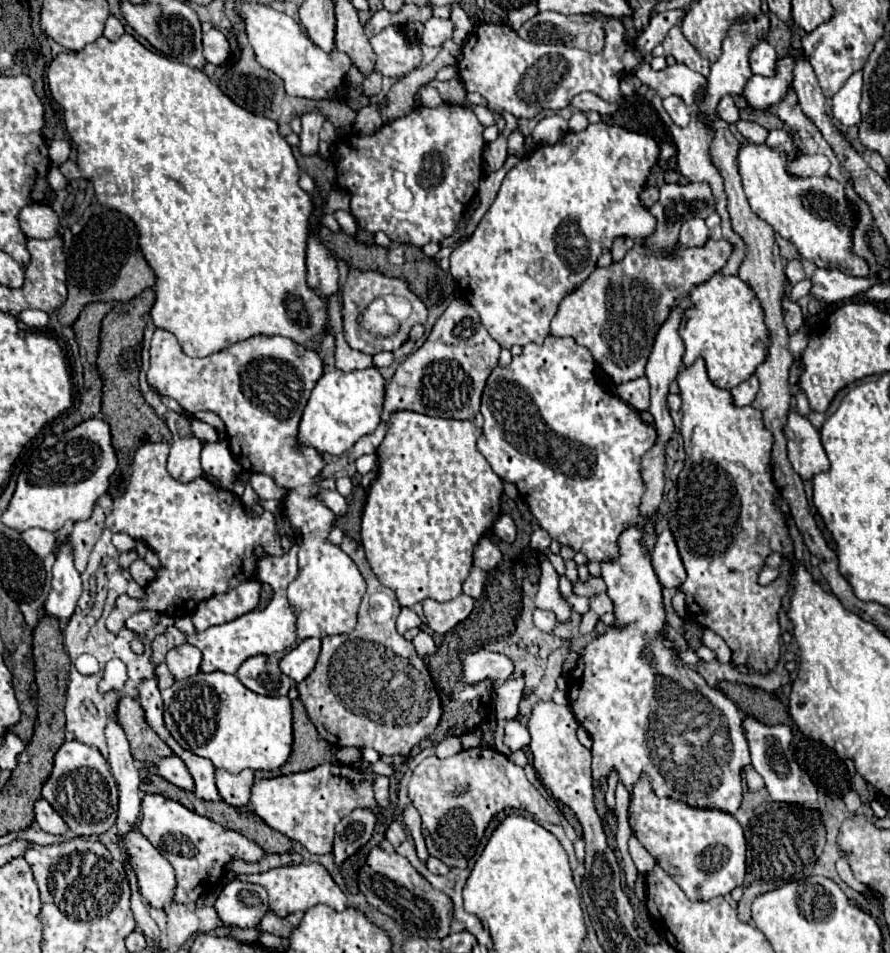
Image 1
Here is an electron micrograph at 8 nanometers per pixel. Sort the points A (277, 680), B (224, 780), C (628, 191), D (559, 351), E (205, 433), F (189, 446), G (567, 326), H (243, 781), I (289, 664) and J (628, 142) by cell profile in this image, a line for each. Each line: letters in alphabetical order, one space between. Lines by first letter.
A
B H
C J
D
E
F
G
I

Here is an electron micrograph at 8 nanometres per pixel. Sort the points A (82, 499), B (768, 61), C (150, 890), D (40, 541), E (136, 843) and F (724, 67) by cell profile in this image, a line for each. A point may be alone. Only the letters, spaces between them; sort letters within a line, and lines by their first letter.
A
B
C E
D
F

